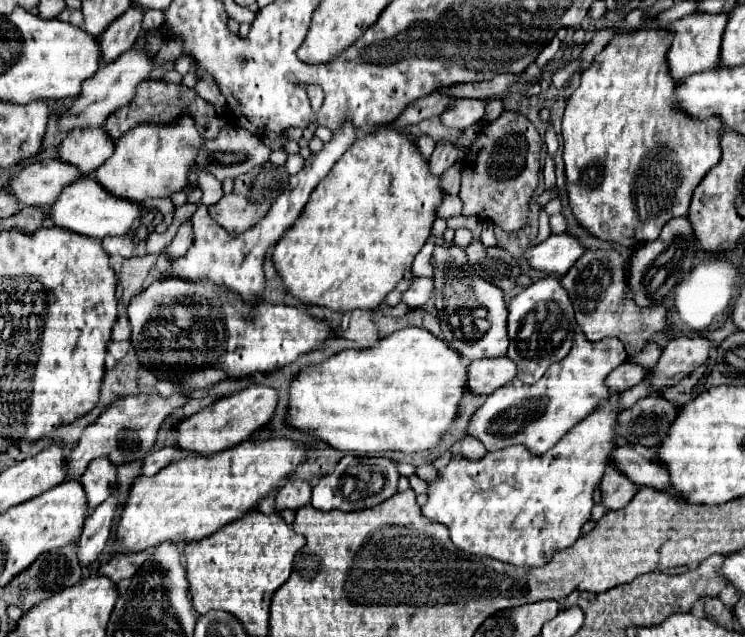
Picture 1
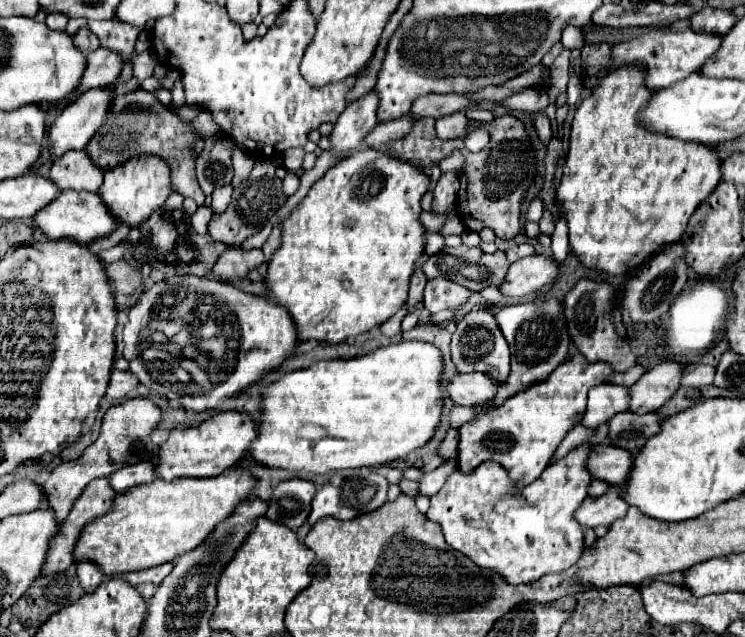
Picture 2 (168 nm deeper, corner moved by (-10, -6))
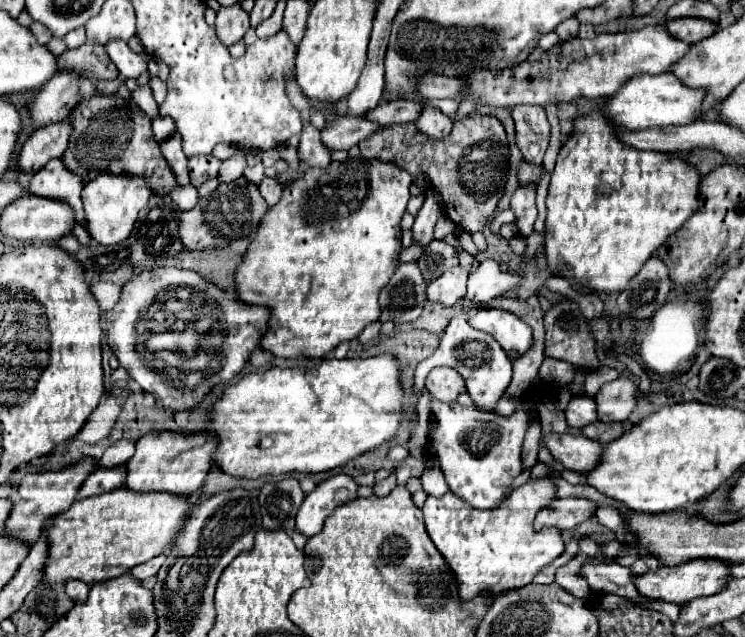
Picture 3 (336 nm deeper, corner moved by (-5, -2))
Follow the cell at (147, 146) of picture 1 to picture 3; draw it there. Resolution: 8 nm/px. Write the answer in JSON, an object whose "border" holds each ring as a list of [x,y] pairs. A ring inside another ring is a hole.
{"border":[[[101,173],[93,181],[89,181],[83,189],[83,207],[85,207],[85,221],[91,237],[101,245],[115,245],[129,237],[137,215],[141,209],[147,207],[147,201],[151,197],[149,181],[143,175],[113,175],[113,173]]]}

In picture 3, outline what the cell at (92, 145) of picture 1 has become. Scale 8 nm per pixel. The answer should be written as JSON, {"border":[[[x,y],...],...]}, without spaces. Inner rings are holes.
{"border":[[[51,159],[43,169],[39,169],[31,179],[27,191],[39,197],[53,197],[67,201],[75,211],[75,219],[83,221],[83,203],[81,203],[83,179],[65,169],[63,159]]]}

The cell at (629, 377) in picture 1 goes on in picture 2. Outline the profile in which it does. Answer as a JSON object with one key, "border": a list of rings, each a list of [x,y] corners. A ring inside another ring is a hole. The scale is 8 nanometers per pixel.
{"border":[[[596,385],[588,393],[588,407],[582,417],[582,425],[596,429],[598,425],[612,419],[616,413],[628,409],[628,387],[618,385]]]}

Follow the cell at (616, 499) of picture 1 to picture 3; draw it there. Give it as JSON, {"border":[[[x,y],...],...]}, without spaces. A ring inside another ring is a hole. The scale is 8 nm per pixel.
{"border":[[[555,499],[551,505],[541,509],[535,517],[535,529],[557,527],[561,531],[573,531],[595,515],[595,503],[589,499]]]}

